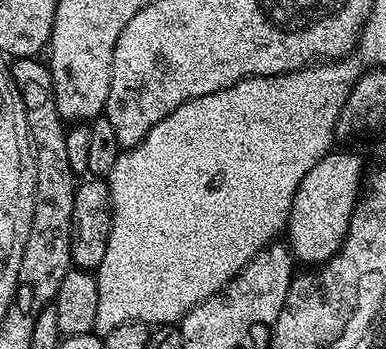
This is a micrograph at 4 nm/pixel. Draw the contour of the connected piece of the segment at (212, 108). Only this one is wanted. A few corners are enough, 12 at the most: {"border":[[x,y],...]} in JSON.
{"border":[[352,60],[167,113],[106,178],[97,330],[178,323],[285,228]]}

